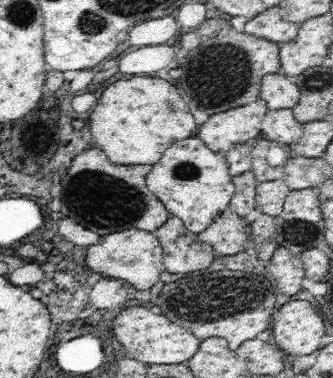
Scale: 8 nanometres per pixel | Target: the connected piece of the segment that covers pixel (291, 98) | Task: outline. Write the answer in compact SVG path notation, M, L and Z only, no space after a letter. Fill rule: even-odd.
M282 72L263 76L260 97L269 110L292 109L299 102L300 90L295 81Z

